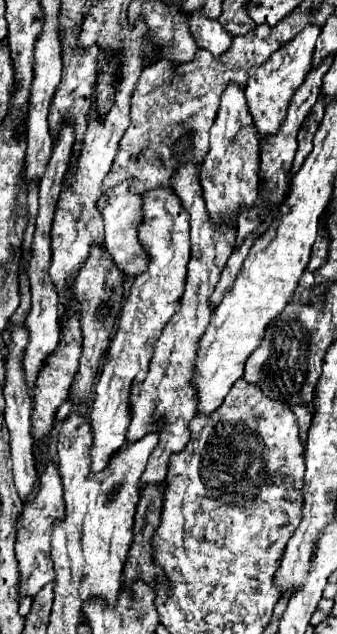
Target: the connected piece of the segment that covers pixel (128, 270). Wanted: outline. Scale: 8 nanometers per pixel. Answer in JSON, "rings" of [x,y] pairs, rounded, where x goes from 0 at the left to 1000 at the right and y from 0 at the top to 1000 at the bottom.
{"rings":[[[392,282],[368,285],[332,298],[315,298],[291,317],[291,330],[297,330],[297,336],[309,342],[309,355],[315,355],[309,386],[320,386],[320,396],[332,402],[338,415],[374,434],[415,434],[439,421],[439,399],[427,399],[427,390],[415,386],[415,377],[409,377],[409,358],[415,358],[415,349],[427,345],[427,336],[421,336],[421,308],[386,304],[386,289],[392,289]]]}

